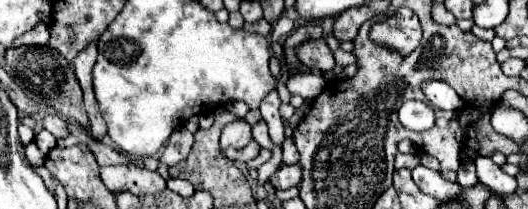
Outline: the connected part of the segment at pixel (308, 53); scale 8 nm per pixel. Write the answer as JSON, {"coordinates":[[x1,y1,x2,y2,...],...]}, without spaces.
{"coordinates":[[325,38,319,40,307,40,297,48,297,58,301,60,301,64,305,64,307,68,317,68,321,72,331,70,335,66,333,54,325,42]]}

